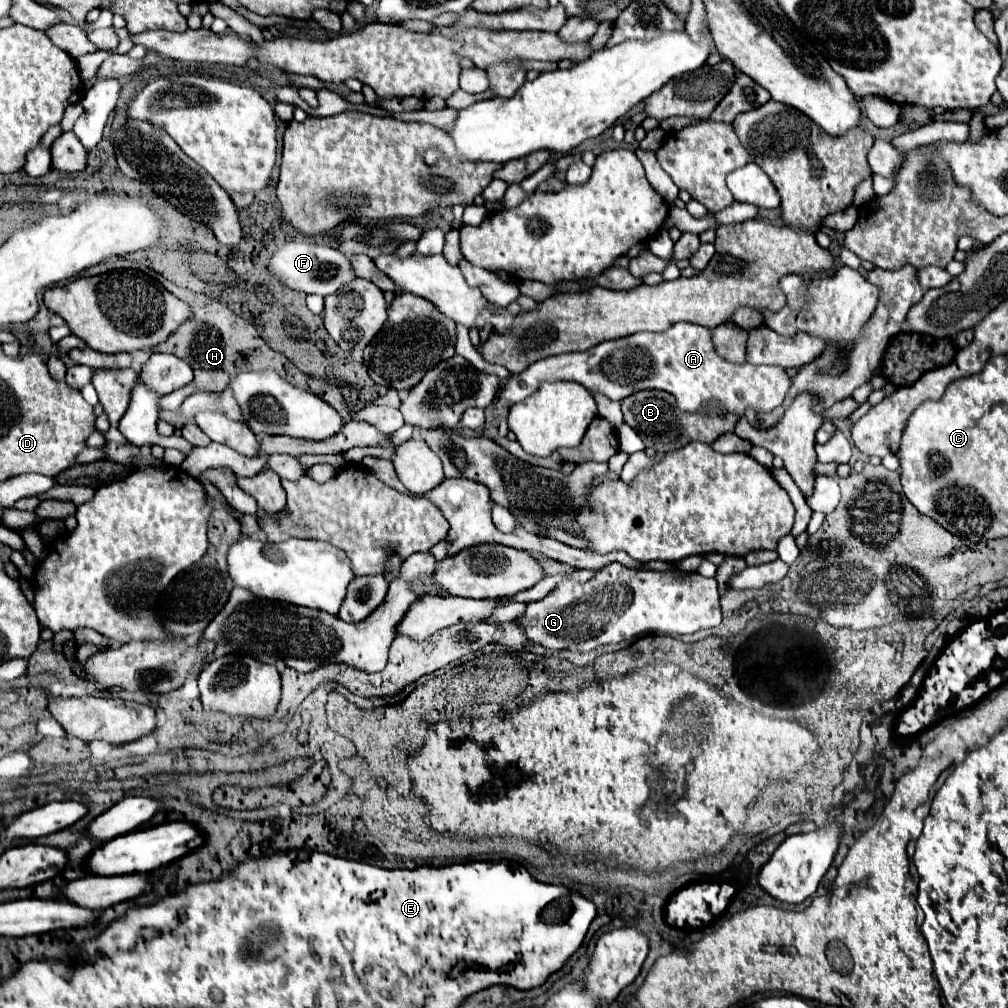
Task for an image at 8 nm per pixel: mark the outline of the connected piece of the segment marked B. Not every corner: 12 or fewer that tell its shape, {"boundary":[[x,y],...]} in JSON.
{"boundary":[[663,391],[621,401],[645,447],[669,453],[713,443],[735,415],[679,411]]}

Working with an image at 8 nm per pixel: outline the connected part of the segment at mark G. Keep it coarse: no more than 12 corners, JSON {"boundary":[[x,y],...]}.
{"boundary":[[609,563],[517,623],[547,649],[721,625],[717,581]]}

